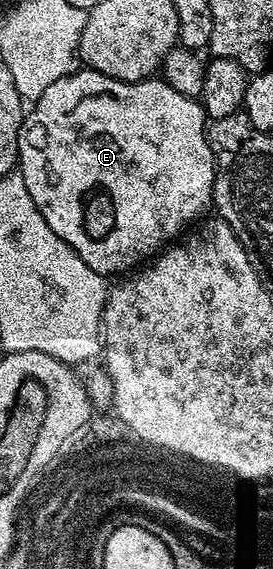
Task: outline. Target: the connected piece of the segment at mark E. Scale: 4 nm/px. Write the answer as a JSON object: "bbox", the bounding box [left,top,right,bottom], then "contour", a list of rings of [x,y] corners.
{"bbox":[17,69,215,277],"contour":[[[78,69],[67,77],[59,77],[59,81],[49,86],[30,107],[33,108],[30,111],[28,108],[24,116],[23,134],[17,142],[19,170],[27,185],[27,193],[31,193],[31,201],[39,205],[39,213],[43,213],[43,221],[47,221],[47,225],[51,225],[51,229],[55,229],[55,233],[59,233],[59,237],[63,237],[63,241],[67,241],[67,245],[71,245],[71,249],[75,249],[75,253],[79,253],[79,257],[83,257],[83,261],[87,261],[87,265],[95,269],[95,273],[112,277],[112,275],[120,276],[122,273],[132,272],[138,265],[156,256],[166,245],[172,244],[190,224],[200,220],[206,214],[205,210],[210,210],[213,201],[215,167],[209,144],[205,109],[194,96],[184,95],[171,89],[171,85],[167,85],[164,78],[150,77],[142,79],[140,83],[124,83],[98,71]]]}

